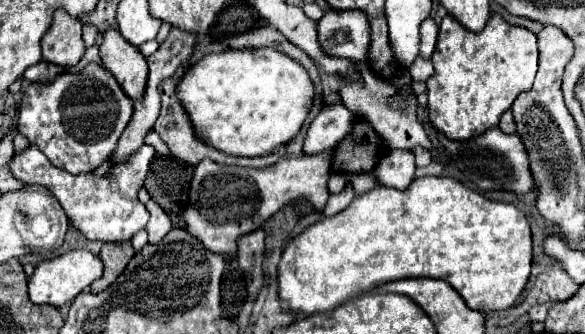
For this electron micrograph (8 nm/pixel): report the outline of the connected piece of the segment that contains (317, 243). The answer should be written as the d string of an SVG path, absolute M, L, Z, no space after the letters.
M416 178L412 180L412 184L408 186L408 190L394 190L388 186L376 186L372 192L366 192L364 196L358 196L352 200L352 204L342 210L340 214L332 216L332 218L322 218L316 224L312 224L310 228L306 228L298 238L294 238L282 254L282 260L278 264L278 284L280 284L280 302L288 304L290 312L296 314L314 314L314 312L324 312L324 310L332 310L336 308L340 302L350 300L352 296L364 294L368 290L372 290L378 284L386 284L392 280L400 280L400 278L414 278L414 276L428 276L428 278L438 278L448 282L462 298L464 302L478 312L494 312L494 310L506 310L510 306L514 306L514 302L520 298L528 276L530 276L530 264L532 264L532 238L530 238L530 226L528 220L524 216L524 212L520 212L514 204L506 204L506 202L494 202L484 198L482 194L466 188L464 184L460 184L454 178Z

